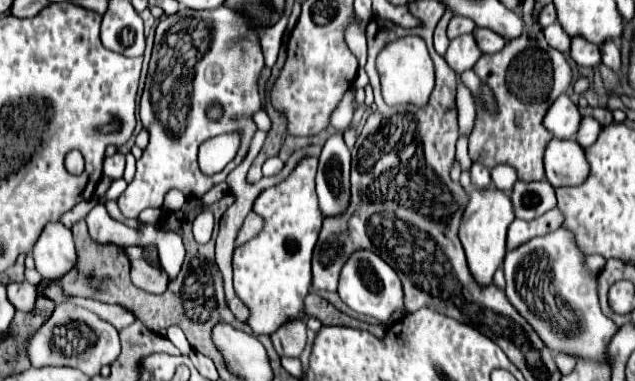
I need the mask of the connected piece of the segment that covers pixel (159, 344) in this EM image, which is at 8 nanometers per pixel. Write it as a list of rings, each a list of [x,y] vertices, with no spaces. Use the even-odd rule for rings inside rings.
[[[139,320],[121,328],[119,340],[121,340],[121,354],[115,362],[139,362],[141,364],[141,358],[145,358],[147,354],[153,354],[153,352],[180,355],[180,351],[167,338],[151,332]]]

